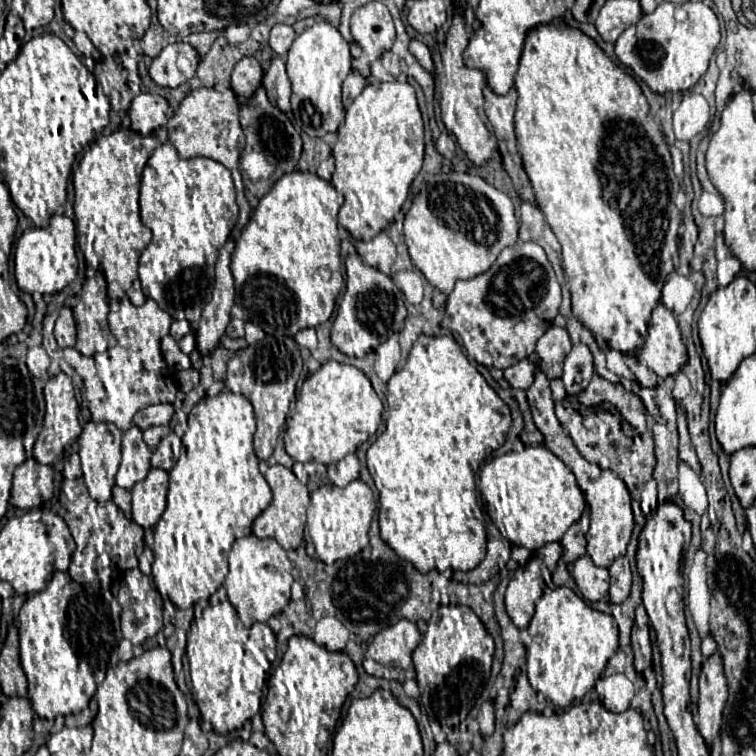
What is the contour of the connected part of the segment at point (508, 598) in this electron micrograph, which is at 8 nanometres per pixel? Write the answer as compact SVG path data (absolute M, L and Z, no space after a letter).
M547 543L545 547L533 553L525 567L519 567L513 573L509 587L505 591L505 607L517 629L527 629L535 613L535 601L543 595L547 587L542 573L553 571L559 557L561 557L561 545Z

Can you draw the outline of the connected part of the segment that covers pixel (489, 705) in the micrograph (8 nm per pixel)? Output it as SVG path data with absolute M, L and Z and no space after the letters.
M485 701L479 709L477 721L481 725L481 735L487 737L493 733L493 725L495 725L495 715L493 715L493 701Z

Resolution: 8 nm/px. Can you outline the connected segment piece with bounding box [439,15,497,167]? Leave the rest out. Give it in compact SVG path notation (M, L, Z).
M455 15L453 25L447 33L445 45L441 47L441 59L443 59L443 75L441 77L441 119L447 127L457 137L457 143L461 151L473 161L477 167L487 163L493 153L497 151L497 139L493 135L493 127L483 111L483 89L485 89L485 75L479 69L467 69L463 65L463 51L469 43L469 35L465 31L465 17Z

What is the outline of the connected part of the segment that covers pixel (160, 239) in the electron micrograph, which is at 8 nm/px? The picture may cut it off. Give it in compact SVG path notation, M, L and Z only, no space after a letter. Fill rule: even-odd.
M171 143L159 145L149 157L142 172L139 209L141 209L141 221L153 233L151 243L145 247L145 251L139 257L138 278L141 279L143 293L153 301L157 301L157 305L163 311L169 311L173 319L187 319L191 323L191 329L197 331L201 311L205 303L209 303L209 295L215 279L213 267L215 267L217 251L227 241L239 217L231 171L209 157L179 159L177 149Z

